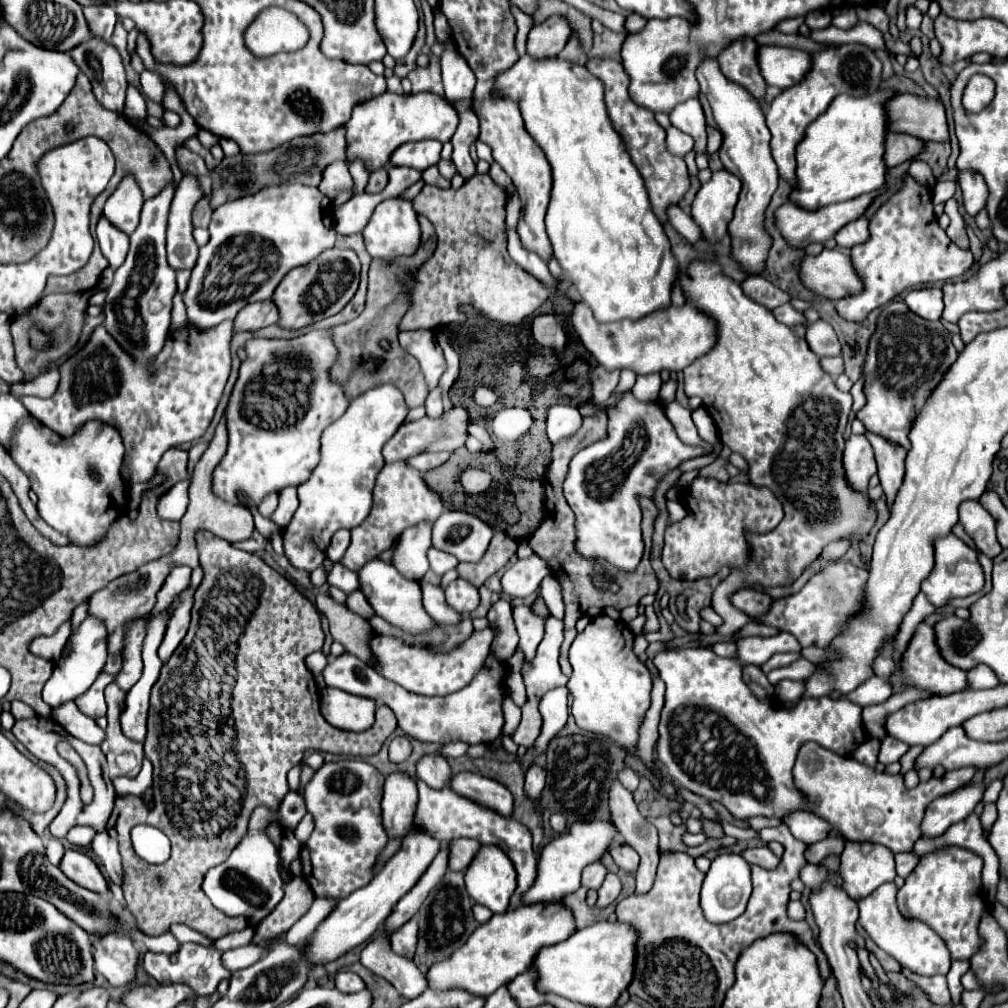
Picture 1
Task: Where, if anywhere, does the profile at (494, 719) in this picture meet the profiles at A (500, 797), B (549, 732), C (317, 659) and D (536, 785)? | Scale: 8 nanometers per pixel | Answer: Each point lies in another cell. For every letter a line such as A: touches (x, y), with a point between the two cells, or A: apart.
A: apart
B: apart
C: touches (325, 666)
D: apart

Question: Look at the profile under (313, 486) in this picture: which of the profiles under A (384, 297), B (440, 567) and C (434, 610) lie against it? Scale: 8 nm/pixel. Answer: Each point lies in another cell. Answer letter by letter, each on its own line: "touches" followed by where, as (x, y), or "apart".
A: touches (382, 385)
B: apart
C: apart

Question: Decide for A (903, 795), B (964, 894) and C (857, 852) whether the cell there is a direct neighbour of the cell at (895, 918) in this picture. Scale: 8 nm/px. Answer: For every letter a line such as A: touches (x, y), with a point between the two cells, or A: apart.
A: apart
B: touches (924, 924)
C: touches (875, 889)

